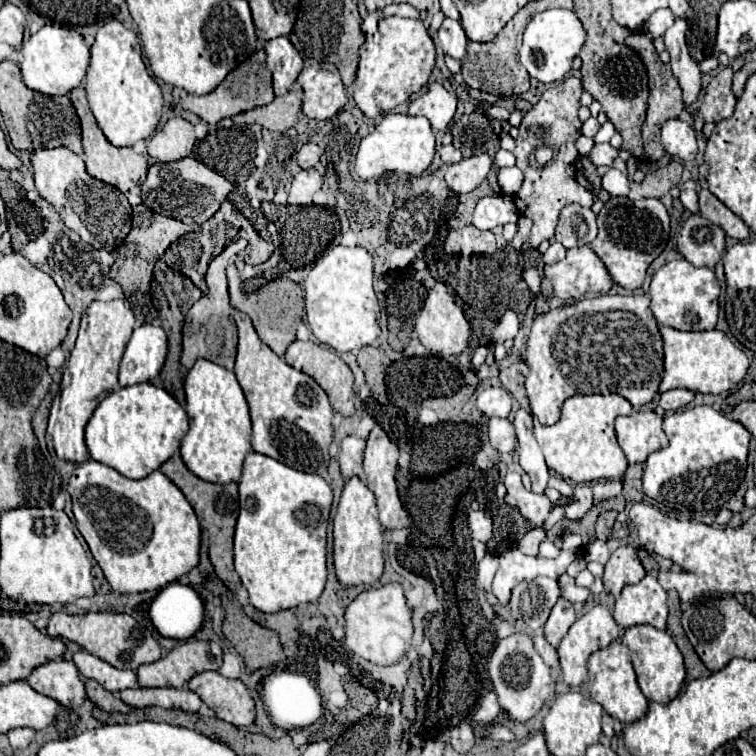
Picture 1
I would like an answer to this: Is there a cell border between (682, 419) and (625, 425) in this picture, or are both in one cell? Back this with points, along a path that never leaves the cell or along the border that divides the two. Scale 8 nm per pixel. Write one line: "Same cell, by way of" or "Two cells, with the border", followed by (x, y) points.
Two cells, with the border (644, 464), (649, 454), (666, 448), (669, 445), (667, 435), (662, 427), (663, 414)

